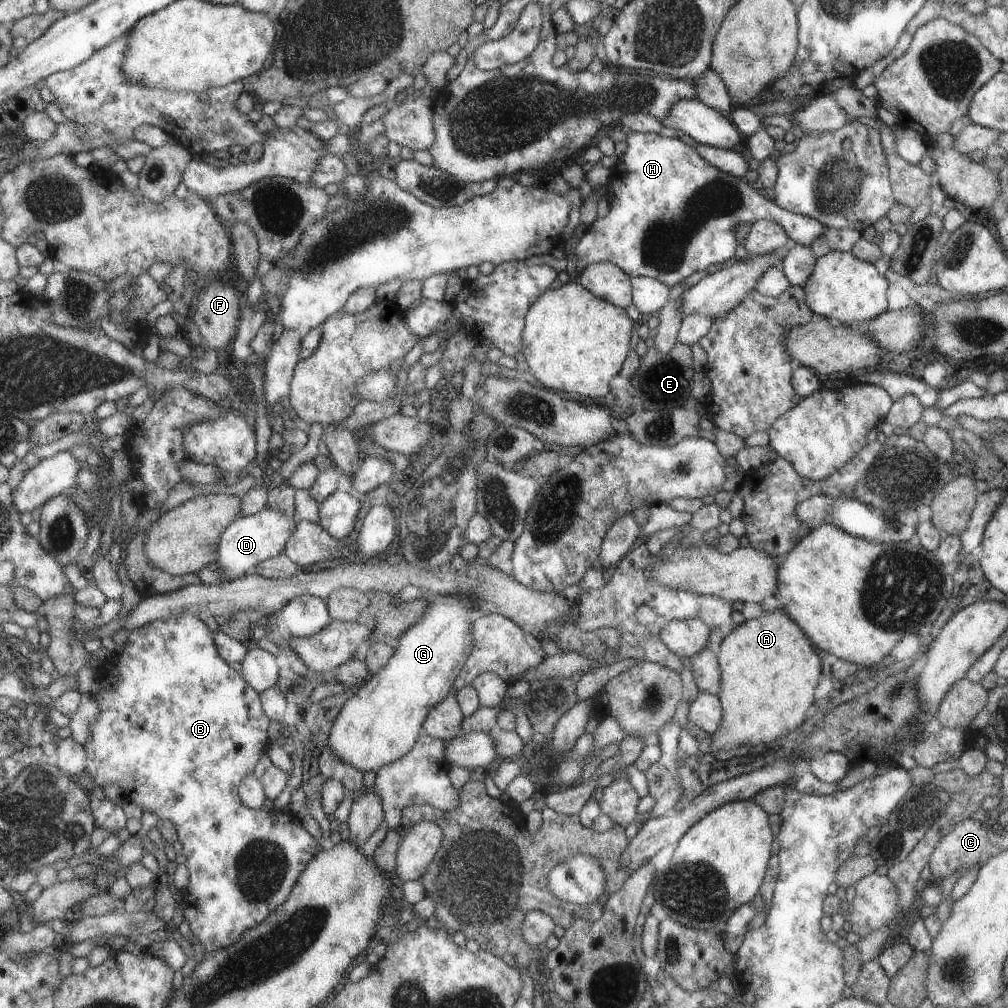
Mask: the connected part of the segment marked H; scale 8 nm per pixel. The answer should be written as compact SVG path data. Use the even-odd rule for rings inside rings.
M624 129L624 132L626 134L625 141L627 142L627 150L626 153L618 159L616 166L611 168L612 174L611 179L609 180L610 184L606 192L610 211L604 218L597 218L588 226L584 236L582 236L578 244L576 244L576 250L574 250L574 254L587 265L602 261L611 262L632 278L650 277L663 282L669 287L673 287L674 285L682 283L682 281L692 273L704 270L710 265L730 263L733 261L737 247L735 234L738 226L740 226L742 222L750 222L750 224L752 224L753 222L762 219L775 222L784 229L784 232L787 232L789 238L794 240L797 245L806 245L809 247L812 242L817 241L818 238L826 232L826 228L822 223L819 223L806 215L798 215L780 208L774 201L768 199L764 195L761 196L752 188L752 186L750 186L750 184L744 182L742 178L718 170L718 168L712 166L706 159L703 159L702 155L698 154L698 151L694 147L684 143L680 137L664 137L661 136L660 133L632 132L629 129Z

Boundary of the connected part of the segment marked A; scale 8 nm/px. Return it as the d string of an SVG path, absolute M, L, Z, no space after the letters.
M781 609L745 620L723 638L715 648L721 668L721 689L717 697L723 708L723 717L711 736L712 751L740 745L770 744L805 721L814 702L818 678L822 675L822 663L814 647L805 632Z

